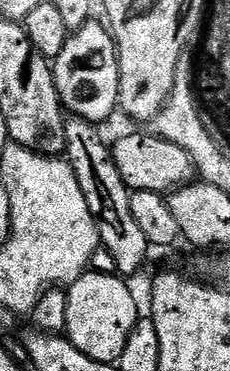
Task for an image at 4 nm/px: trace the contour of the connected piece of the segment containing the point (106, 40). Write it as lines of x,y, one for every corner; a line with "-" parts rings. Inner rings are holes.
92,19
74,30
65,43
65,51
53,58
55,82
64,110
70,116
85,119
96,127
102,126
102,121
109,120
119,109
119,50
115,47
110,28
102,20
99,21

